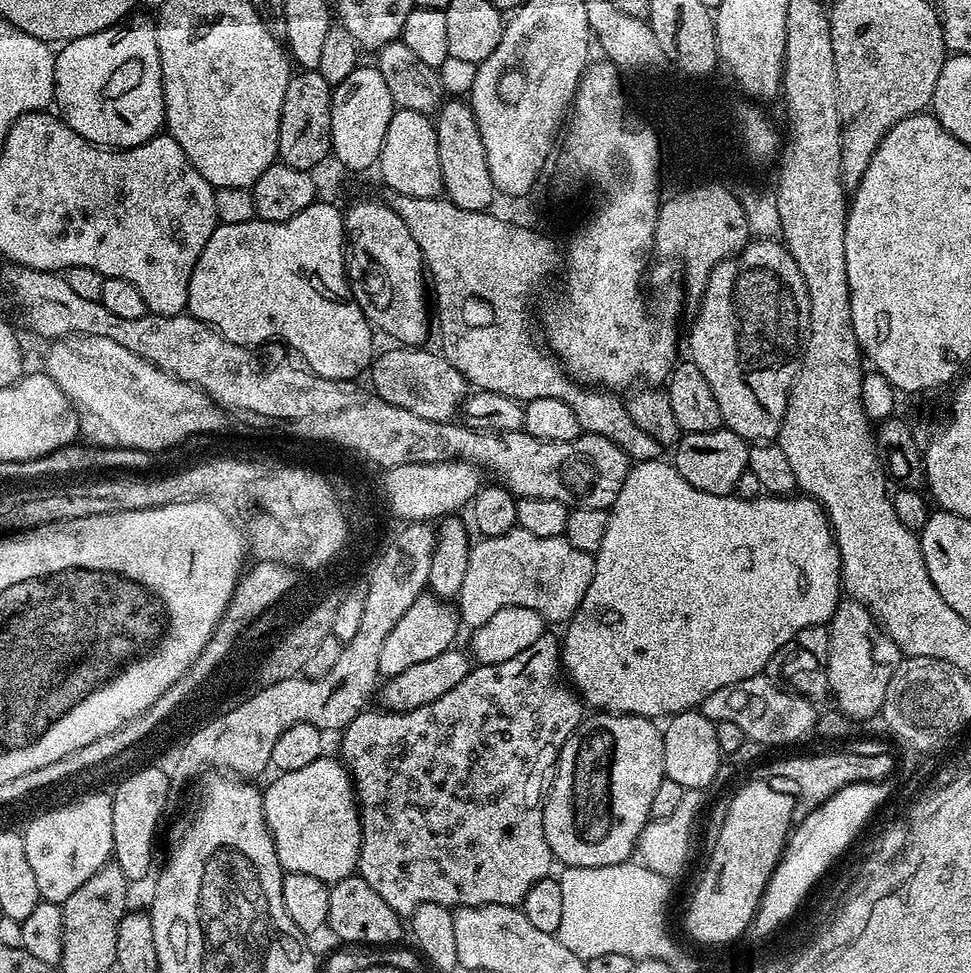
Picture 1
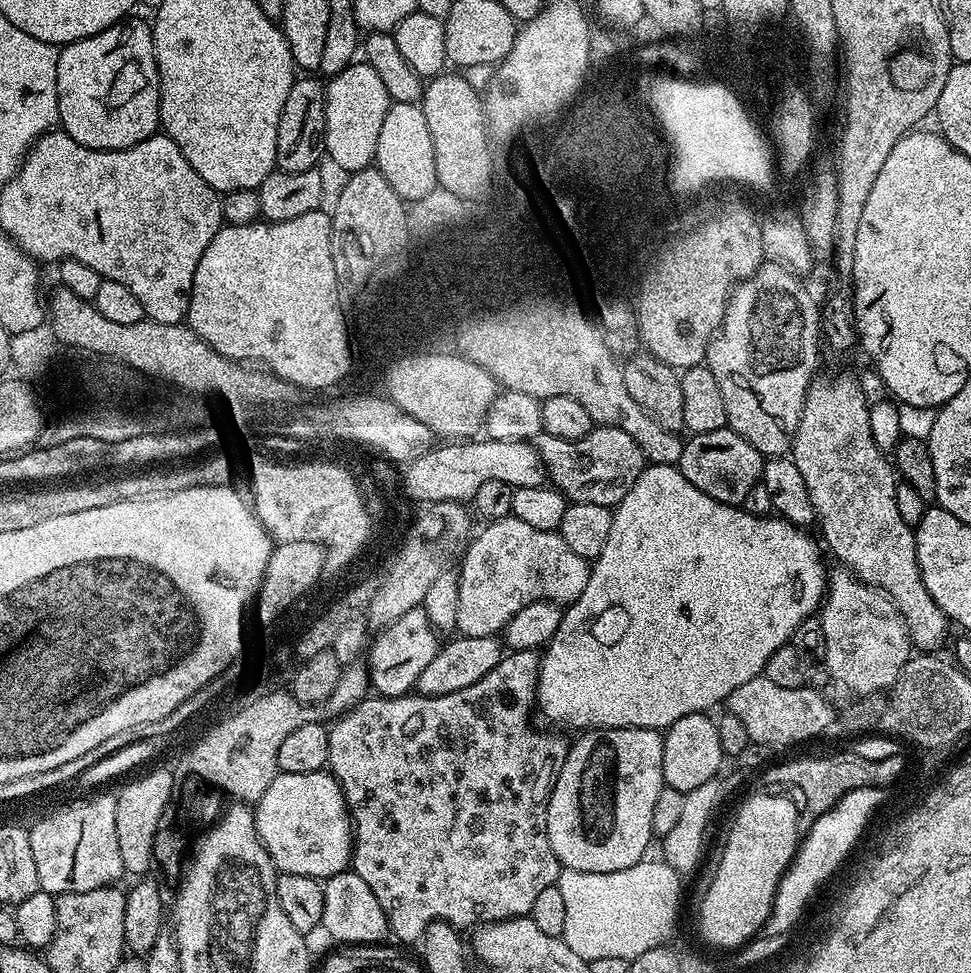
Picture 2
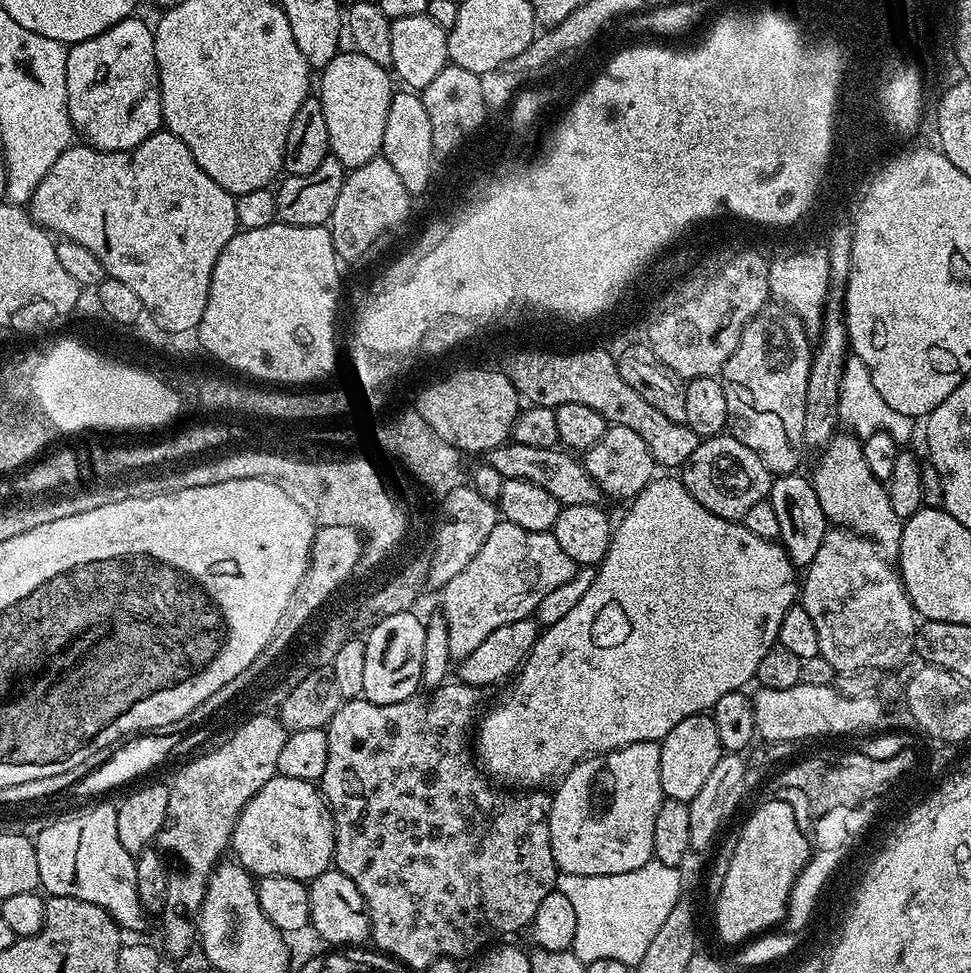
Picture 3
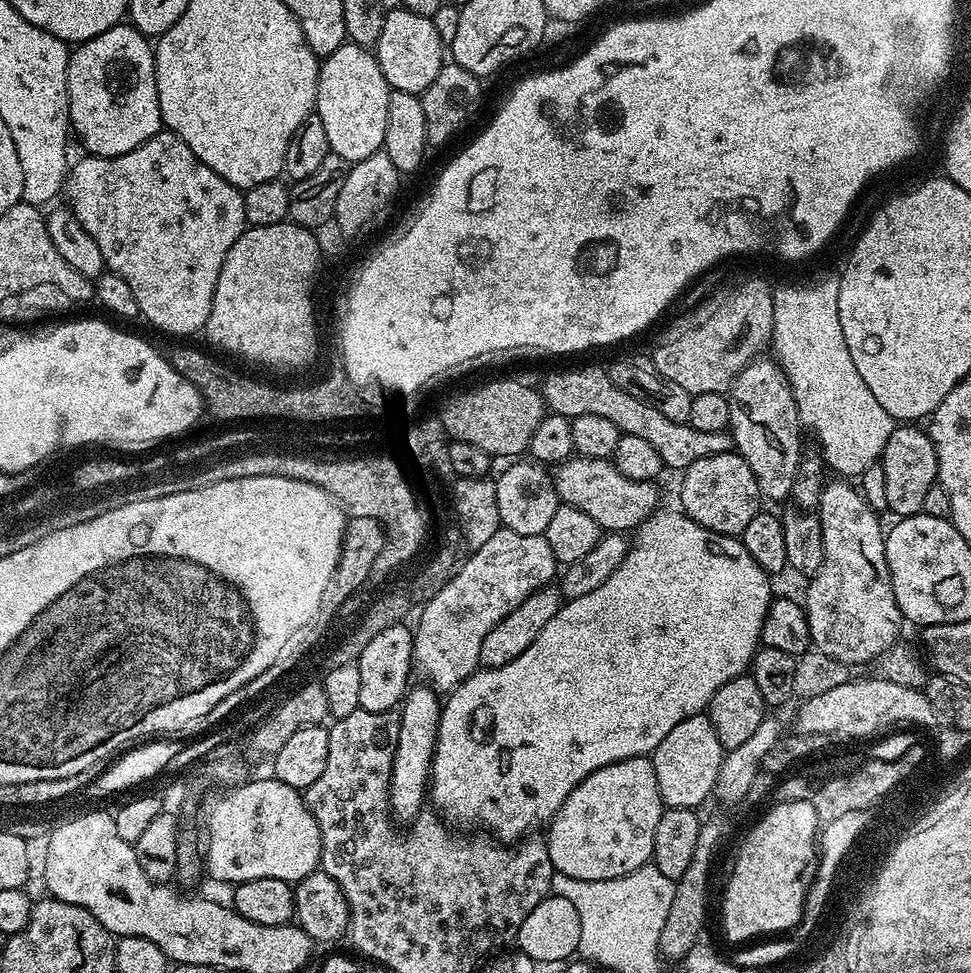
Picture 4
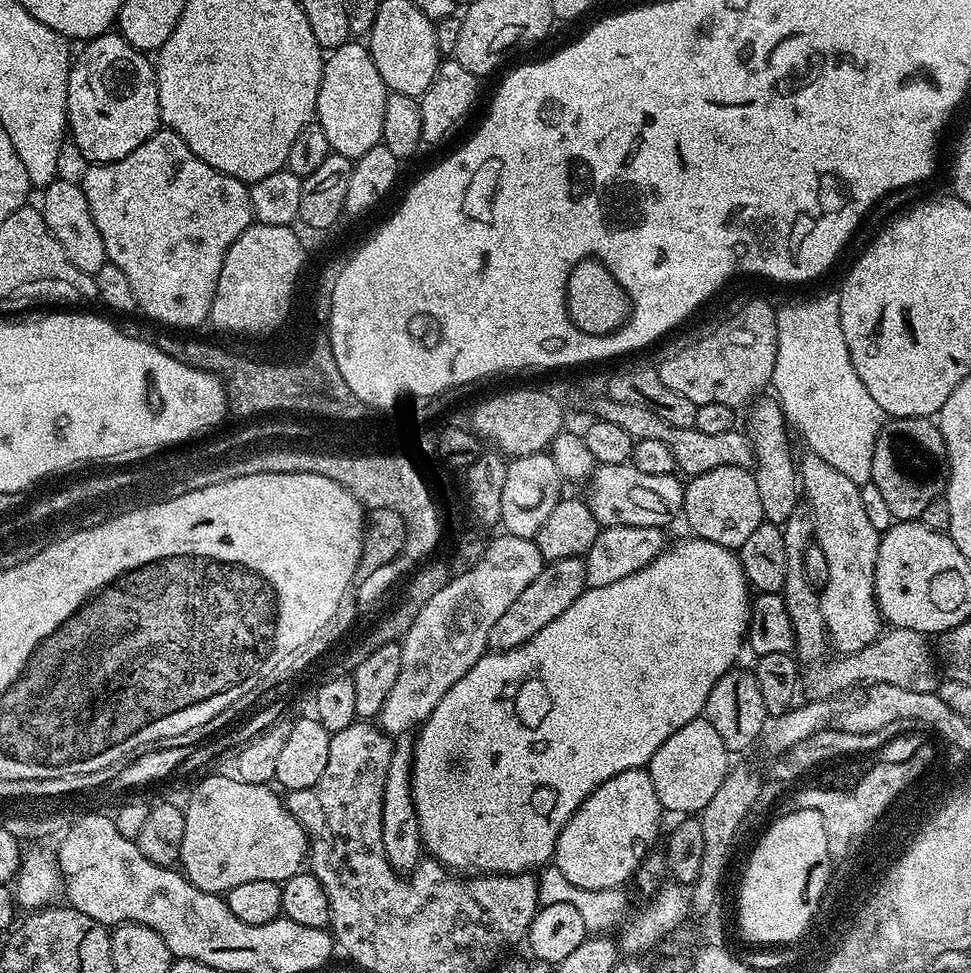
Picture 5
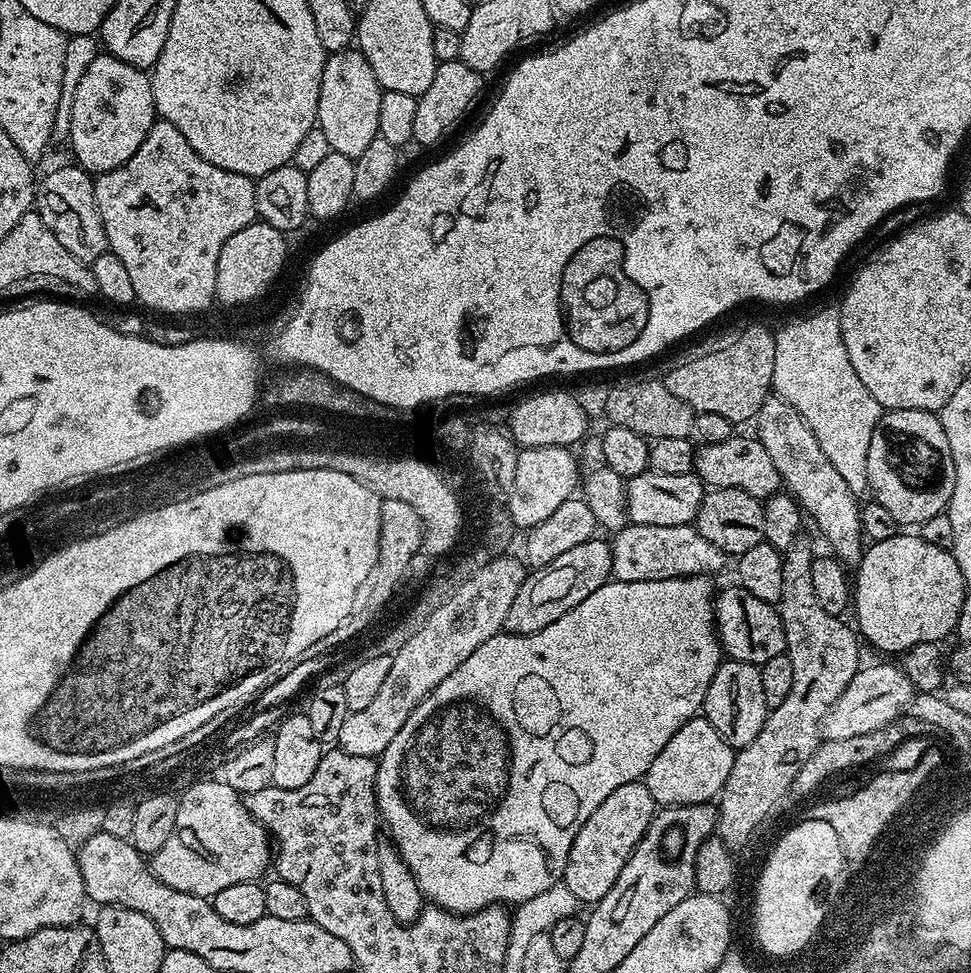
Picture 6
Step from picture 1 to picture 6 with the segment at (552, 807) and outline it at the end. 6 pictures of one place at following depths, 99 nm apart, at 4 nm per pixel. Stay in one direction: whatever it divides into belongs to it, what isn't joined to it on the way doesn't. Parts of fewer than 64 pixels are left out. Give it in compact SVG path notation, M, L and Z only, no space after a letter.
M635 780L626 786L618 786L618 790L614 790L614 794L610 794L610 798L606 798L606 802L602 802L602 806L598 806L598 810L594 810L590 818L586 818L582 830L578 830L574 838L574 846L570 846L570 858L566 858L566 870L562 881L570 890L570 894L574 894L574 898L580 900L581 905L595 906L599 900L606 898L606 894L610 894L614 882L618 882L618 874L622 874L622 866L626 866L630 854L646 834L657 811L656 799L650 794L648 787Z

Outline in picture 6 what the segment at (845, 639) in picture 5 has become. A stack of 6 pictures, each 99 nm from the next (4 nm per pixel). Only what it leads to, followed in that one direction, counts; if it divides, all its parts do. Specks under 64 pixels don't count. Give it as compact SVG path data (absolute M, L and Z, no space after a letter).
M769 396L760 407L759 414L754 421L755 433L774 462L785 487L791 492L797 504L805 513L812 515L816 528L828 539L831 551L837 560L845 566L859 564L864 555L865 545L860 544L862 533L860 530L860 509L858 497L853 494L849 486L843 481L830 463L830 458L822 451L813 431L806 421L789 403L777 396Z

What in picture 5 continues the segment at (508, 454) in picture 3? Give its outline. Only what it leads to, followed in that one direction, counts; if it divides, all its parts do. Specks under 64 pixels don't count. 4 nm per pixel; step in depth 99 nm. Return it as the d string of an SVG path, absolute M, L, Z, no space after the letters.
M632 463L601 464L587 481L586 503L590 514L605 528L614 526L642 526L643 528L664 528L672 519L679 517L684 510L684 484L675 480L675 475L659 476L642 474Z

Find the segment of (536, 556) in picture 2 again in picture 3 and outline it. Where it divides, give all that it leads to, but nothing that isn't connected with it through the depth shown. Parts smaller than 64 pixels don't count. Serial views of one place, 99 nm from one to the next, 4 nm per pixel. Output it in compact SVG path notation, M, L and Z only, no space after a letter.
M507 522L496 524L469 565L442 589L440 604L452 657L470 654L498 626L529 619L550 590L570 582L577 567L551 532L522 530L522 526Z

